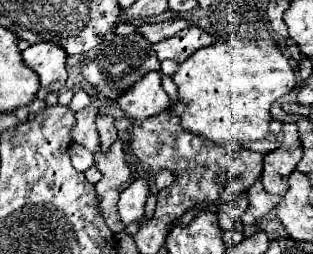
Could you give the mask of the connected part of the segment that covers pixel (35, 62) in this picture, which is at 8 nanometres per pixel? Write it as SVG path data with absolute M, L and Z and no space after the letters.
M38 43L30 45L22 51L24 63L34 69L40 77L40 91L36 97L46 99L48 93L58 93L66 83L66 53L54 43Z

